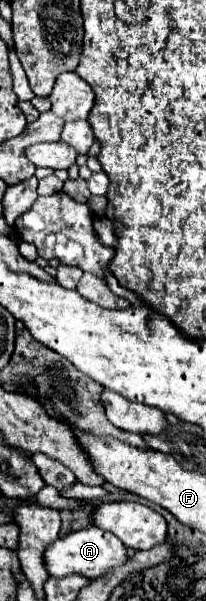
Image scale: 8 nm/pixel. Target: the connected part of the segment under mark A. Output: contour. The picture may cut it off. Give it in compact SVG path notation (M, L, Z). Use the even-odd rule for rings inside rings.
M95 526L79 530L79 532L71 532L69 536L55 540L45 550L47 572L49 572L49 576L55 576L55 578L63 578L73 572L83 574L87 578L99 578L99 576L105 576L107 572L111 572L111 568L117 568L119 564L123 564L127 560L129 560L129 554L127 554L125 544L119 542L115 538L115 534L103 532L101 528L95 528Z

